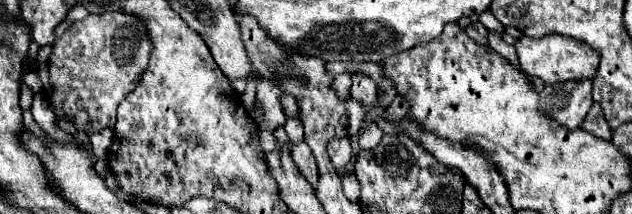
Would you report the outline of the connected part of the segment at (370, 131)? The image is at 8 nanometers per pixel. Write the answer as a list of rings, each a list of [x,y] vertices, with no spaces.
[[[370,123],[370,125],[366,125],[366,127],[362,129],[358,143],[360,143],[362,149],[372,149],[372,147],[376,147],[376,145],[380,143],[382,135],[384,135],[382,129],[380,129],[376,123]]]

